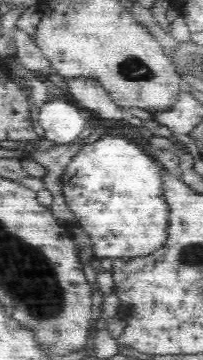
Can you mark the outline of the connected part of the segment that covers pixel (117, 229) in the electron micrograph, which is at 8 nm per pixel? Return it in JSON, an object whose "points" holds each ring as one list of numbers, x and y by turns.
{"points":[[102,135,94,143,82,145,62,174,62,189,70,209,75,213,78,226,90,237,97,259,130,261,152,255,166,245,169,236,170,206,163,186,165,170,140,145,120,135]]}

